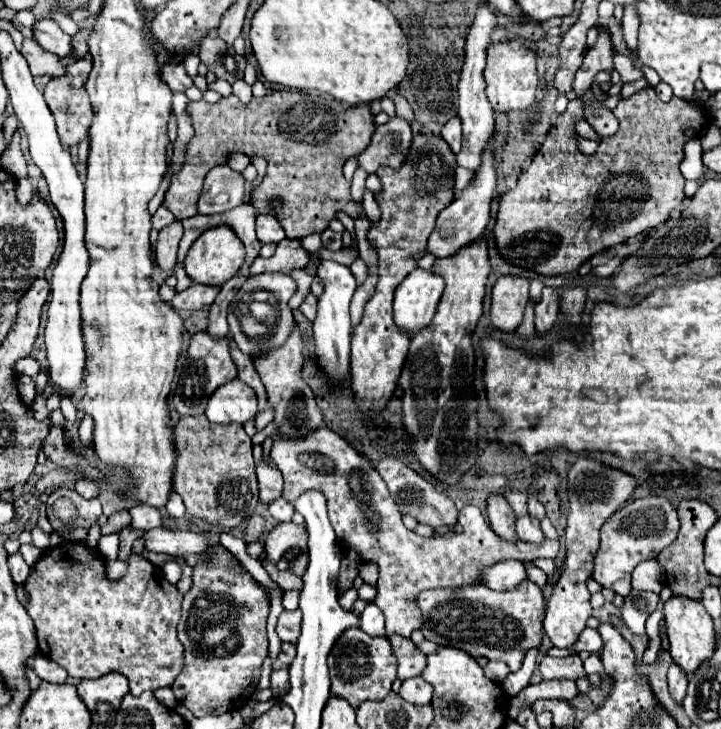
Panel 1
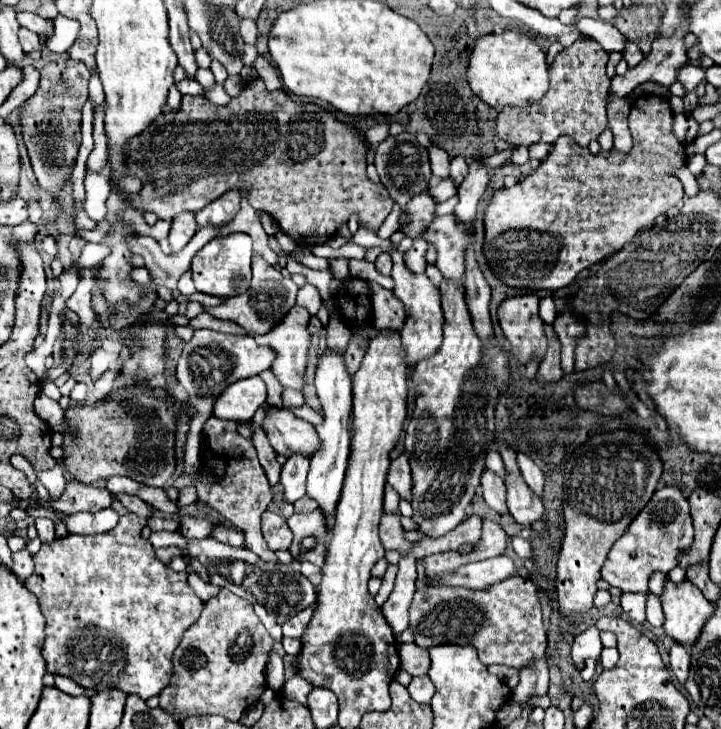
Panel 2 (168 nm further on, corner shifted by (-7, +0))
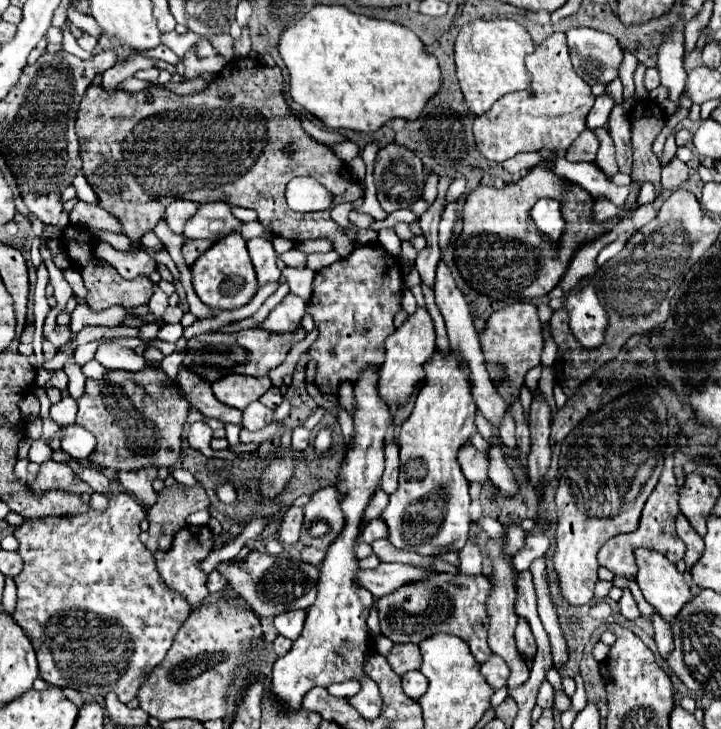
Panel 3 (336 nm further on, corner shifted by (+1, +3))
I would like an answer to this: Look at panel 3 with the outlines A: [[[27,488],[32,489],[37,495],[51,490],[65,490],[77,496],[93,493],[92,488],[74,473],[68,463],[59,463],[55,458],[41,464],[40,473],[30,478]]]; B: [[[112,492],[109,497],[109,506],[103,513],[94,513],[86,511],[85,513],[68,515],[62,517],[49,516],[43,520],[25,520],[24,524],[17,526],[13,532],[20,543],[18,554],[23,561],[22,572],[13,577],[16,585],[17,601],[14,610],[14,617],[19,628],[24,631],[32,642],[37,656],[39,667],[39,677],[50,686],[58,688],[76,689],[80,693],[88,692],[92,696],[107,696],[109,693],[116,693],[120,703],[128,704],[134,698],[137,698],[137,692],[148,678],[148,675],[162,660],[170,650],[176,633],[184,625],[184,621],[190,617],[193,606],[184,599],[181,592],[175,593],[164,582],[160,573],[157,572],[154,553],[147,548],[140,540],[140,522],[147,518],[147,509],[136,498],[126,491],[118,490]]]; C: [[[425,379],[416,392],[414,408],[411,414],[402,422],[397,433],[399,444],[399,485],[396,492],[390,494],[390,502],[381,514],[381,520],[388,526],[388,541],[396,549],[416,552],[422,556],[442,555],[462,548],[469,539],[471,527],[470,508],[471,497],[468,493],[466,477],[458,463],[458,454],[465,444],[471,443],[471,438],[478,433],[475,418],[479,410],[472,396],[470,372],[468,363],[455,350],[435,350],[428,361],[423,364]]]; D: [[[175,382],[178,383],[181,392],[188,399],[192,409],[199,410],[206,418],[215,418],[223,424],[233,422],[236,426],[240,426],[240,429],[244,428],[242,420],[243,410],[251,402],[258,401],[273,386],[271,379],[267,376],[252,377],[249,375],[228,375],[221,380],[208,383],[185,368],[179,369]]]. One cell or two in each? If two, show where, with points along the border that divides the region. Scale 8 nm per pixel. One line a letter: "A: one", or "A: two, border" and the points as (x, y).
A: one
B: one
C: one
D: two, border (211, 383), (211, 392), (216, 398), (222, 403), (242, 411)

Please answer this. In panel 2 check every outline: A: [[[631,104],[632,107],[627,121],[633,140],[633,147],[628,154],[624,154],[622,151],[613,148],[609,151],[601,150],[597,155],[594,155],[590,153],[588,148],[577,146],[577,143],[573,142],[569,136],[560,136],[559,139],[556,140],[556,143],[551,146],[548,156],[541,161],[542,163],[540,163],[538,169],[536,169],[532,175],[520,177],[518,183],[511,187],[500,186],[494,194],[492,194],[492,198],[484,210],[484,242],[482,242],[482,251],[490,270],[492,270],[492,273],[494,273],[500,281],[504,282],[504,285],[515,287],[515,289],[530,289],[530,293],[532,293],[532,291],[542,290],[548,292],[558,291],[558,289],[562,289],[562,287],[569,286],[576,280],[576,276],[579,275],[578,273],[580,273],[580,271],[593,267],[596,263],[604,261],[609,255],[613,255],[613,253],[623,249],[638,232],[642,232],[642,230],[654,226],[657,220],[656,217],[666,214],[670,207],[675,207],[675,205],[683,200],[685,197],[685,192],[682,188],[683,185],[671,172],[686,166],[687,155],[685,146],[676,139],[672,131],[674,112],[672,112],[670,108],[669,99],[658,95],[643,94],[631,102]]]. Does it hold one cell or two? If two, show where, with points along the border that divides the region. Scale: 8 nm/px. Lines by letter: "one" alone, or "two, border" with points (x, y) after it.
A: one

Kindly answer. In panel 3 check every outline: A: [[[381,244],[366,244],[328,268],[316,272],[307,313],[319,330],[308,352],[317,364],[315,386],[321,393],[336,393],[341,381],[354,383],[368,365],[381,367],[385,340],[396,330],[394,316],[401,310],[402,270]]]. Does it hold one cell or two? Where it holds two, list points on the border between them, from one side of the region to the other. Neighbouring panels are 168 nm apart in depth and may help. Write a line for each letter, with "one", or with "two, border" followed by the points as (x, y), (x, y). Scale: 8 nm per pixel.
A: one

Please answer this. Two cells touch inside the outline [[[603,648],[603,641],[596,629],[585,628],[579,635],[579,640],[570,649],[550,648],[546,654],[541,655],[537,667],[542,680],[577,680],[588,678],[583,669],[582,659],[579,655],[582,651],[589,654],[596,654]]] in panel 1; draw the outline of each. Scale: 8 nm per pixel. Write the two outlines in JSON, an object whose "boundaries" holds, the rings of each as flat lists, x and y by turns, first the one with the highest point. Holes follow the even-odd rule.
{"boundaries":[[[585,628,583,633,579,635,579,640,570,649,558,649,553,646,553,648,547,650,546,654,555,657,572,655,582,651,586,651,589,654,596,654,600,652,601,648,603,648,603,641,598,630]],[[572,654,561,657,541,655,537,663,542,680,577,680,588,678,585,669,583,669,582,659,579,655]]]}

